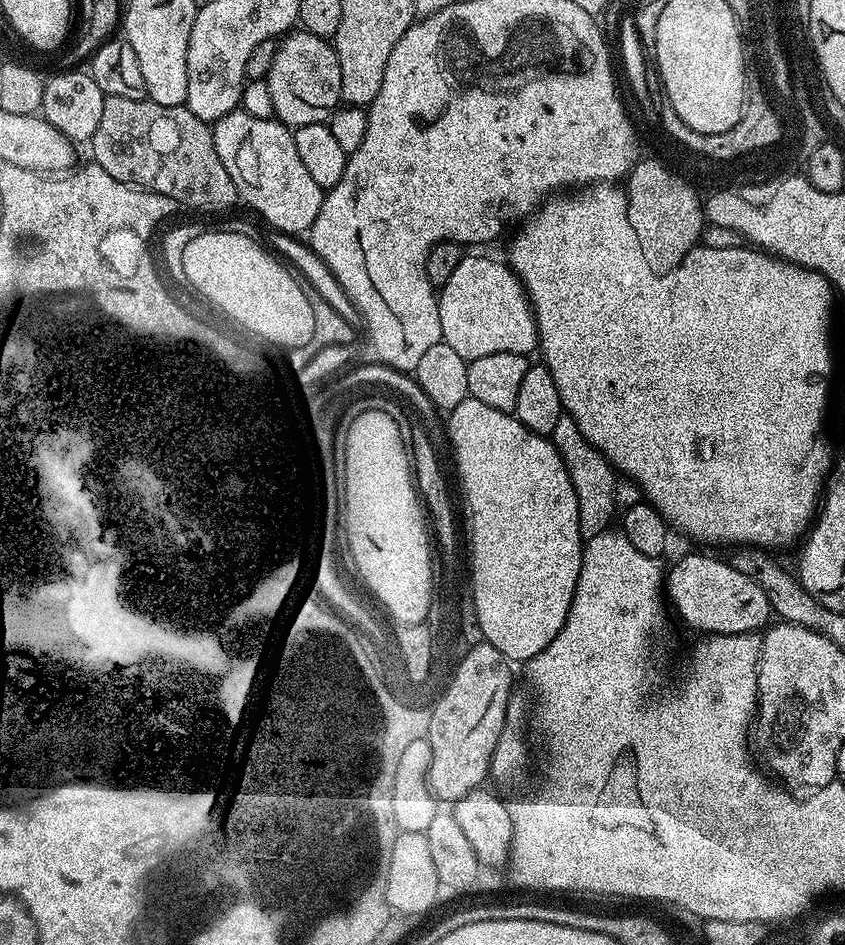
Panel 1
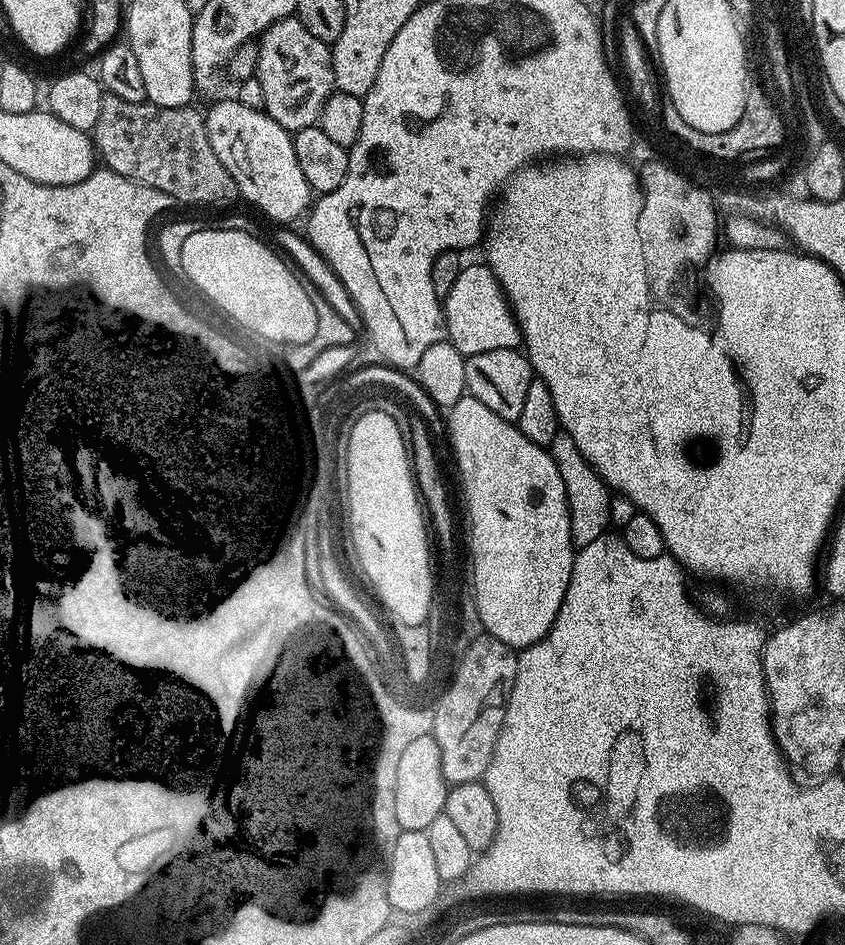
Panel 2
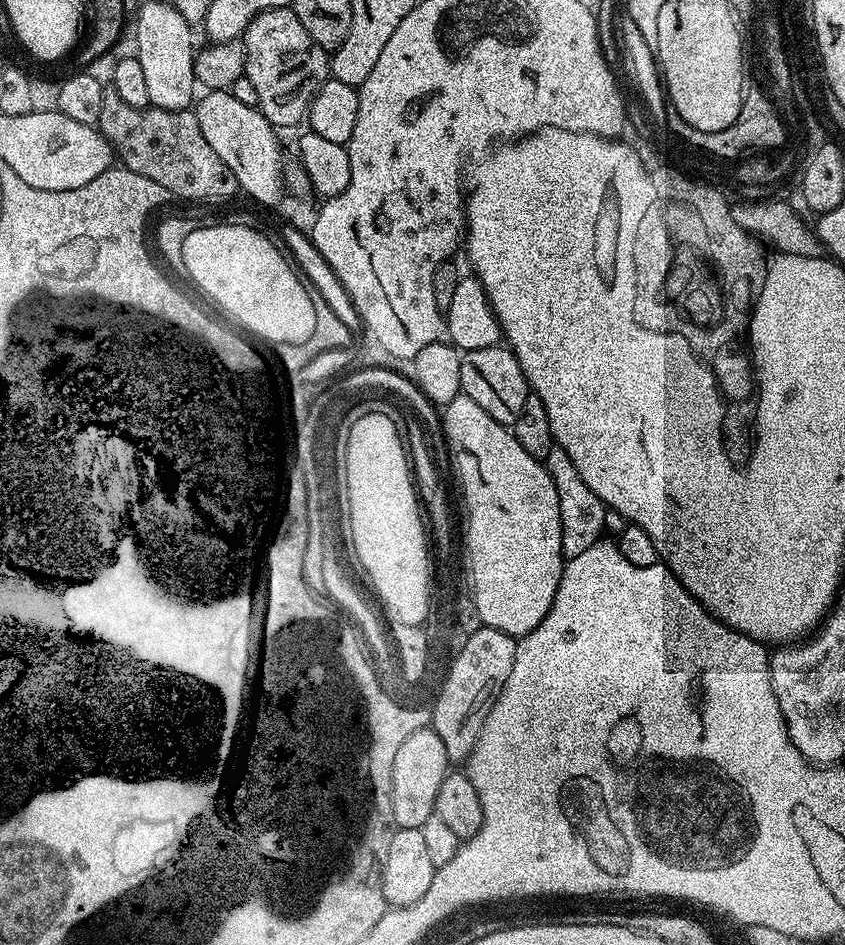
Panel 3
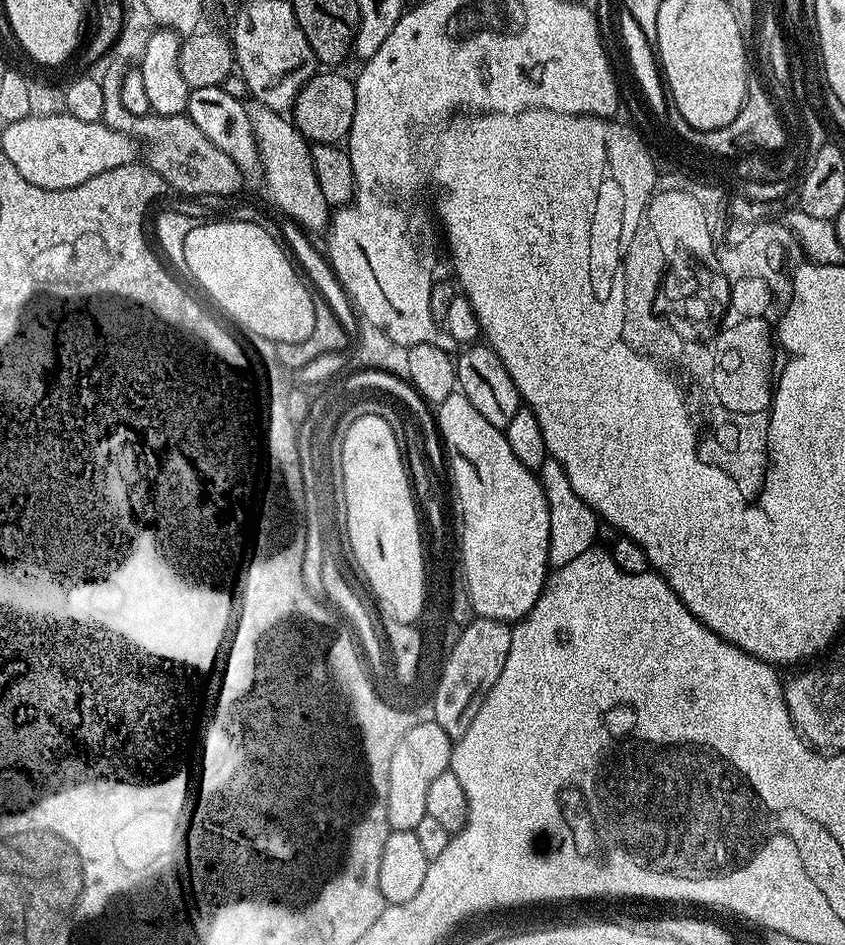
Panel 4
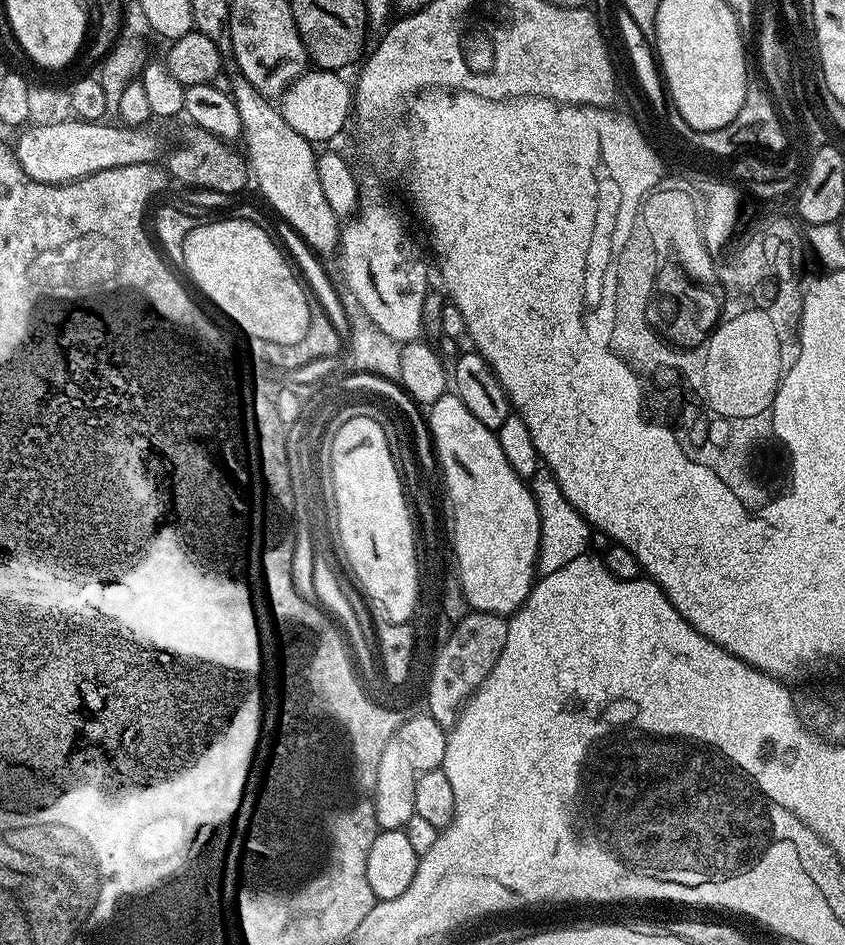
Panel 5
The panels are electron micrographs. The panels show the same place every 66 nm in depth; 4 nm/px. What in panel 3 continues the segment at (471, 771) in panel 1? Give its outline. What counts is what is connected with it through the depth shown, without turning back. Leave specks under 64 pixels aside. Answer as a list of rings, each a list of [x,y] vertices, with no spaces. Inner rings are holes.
[[[482,626],[467,639],[466,646],[459,650],[457,656],[451,659],[442,692],[437,694],[430,723],[432,731],[438,734],[438,738],[442,738],[446,746],[449,761],[467,761],[472,747],[480,737],[480,727],[485,717],[483,711],[472,711],[480,707],[483,709],[504,688],[506,678],[510,678],[510,670],[514,666],[516,642],[517,637]]]

